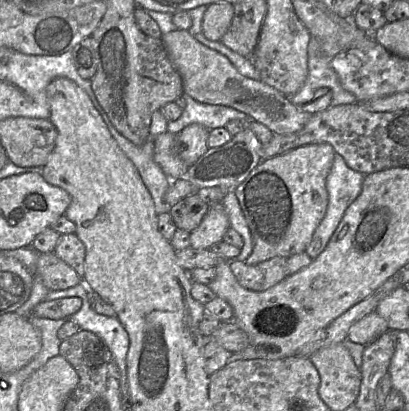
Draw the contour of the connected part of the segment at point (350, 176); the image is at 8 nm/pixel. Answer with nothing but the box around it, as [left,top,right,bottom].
[306,153,364,260]

